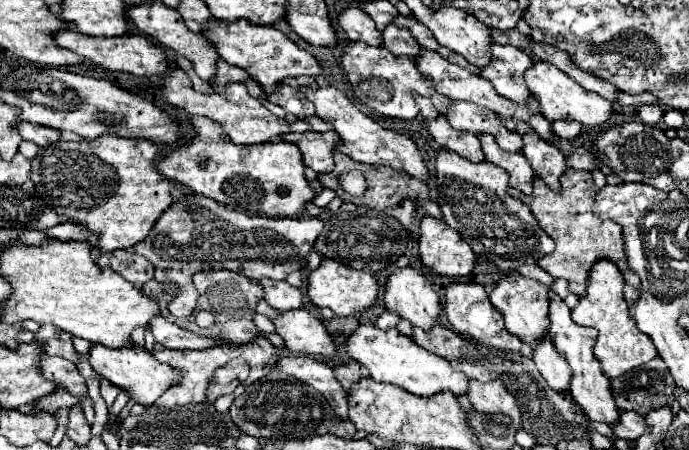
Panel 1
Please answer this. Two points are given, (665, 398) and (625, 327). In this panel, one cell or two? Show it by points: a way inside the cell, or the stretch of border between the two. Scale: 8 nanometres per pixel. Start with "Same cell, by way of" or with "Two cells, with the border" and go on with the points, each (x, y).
Two cells, with the border (610, 379), (623, 377), (626, 373), (641, 368), (643, 364), (653, 360), (658, 355)

